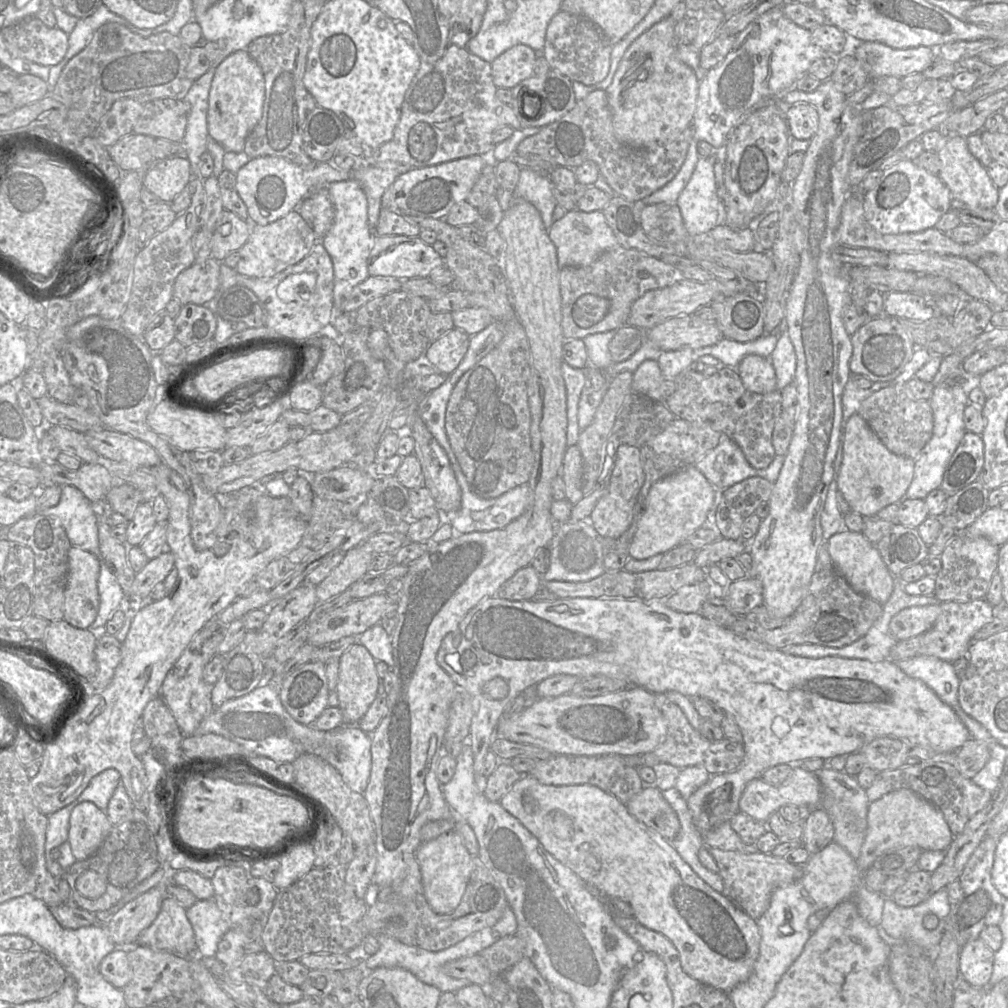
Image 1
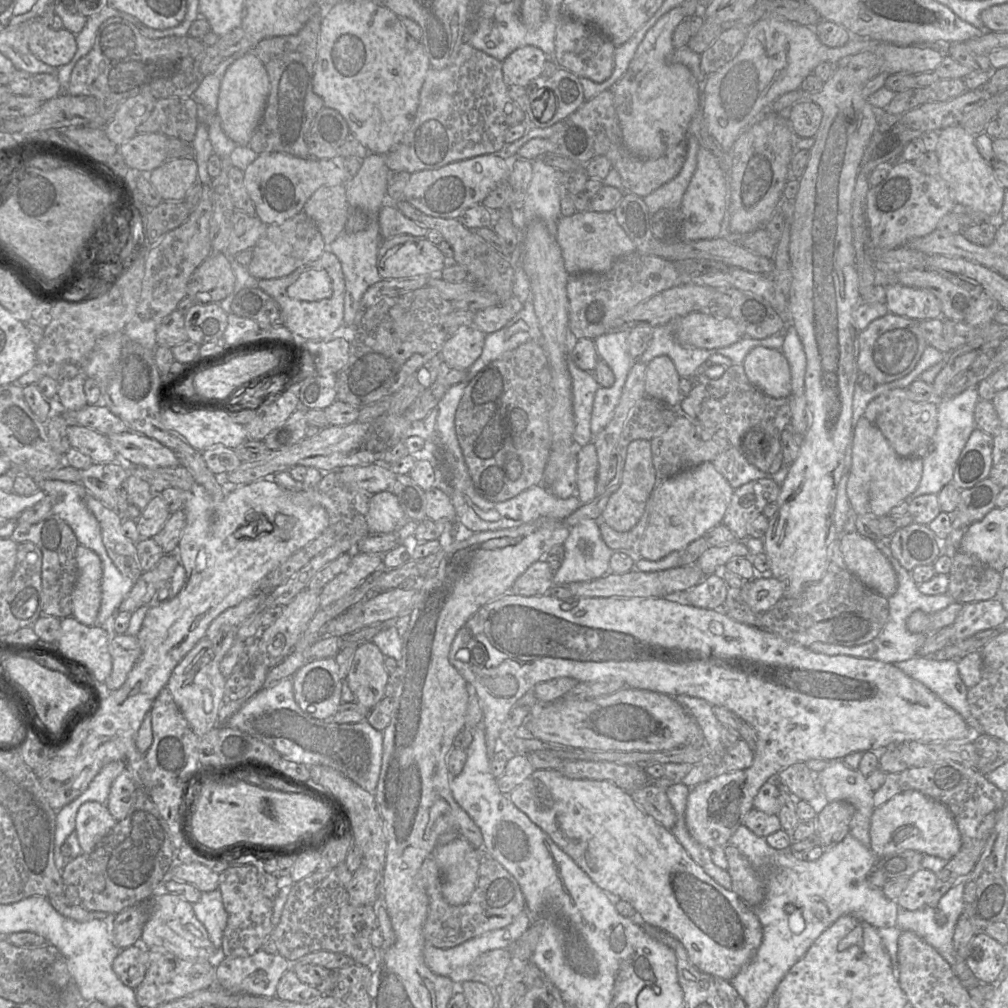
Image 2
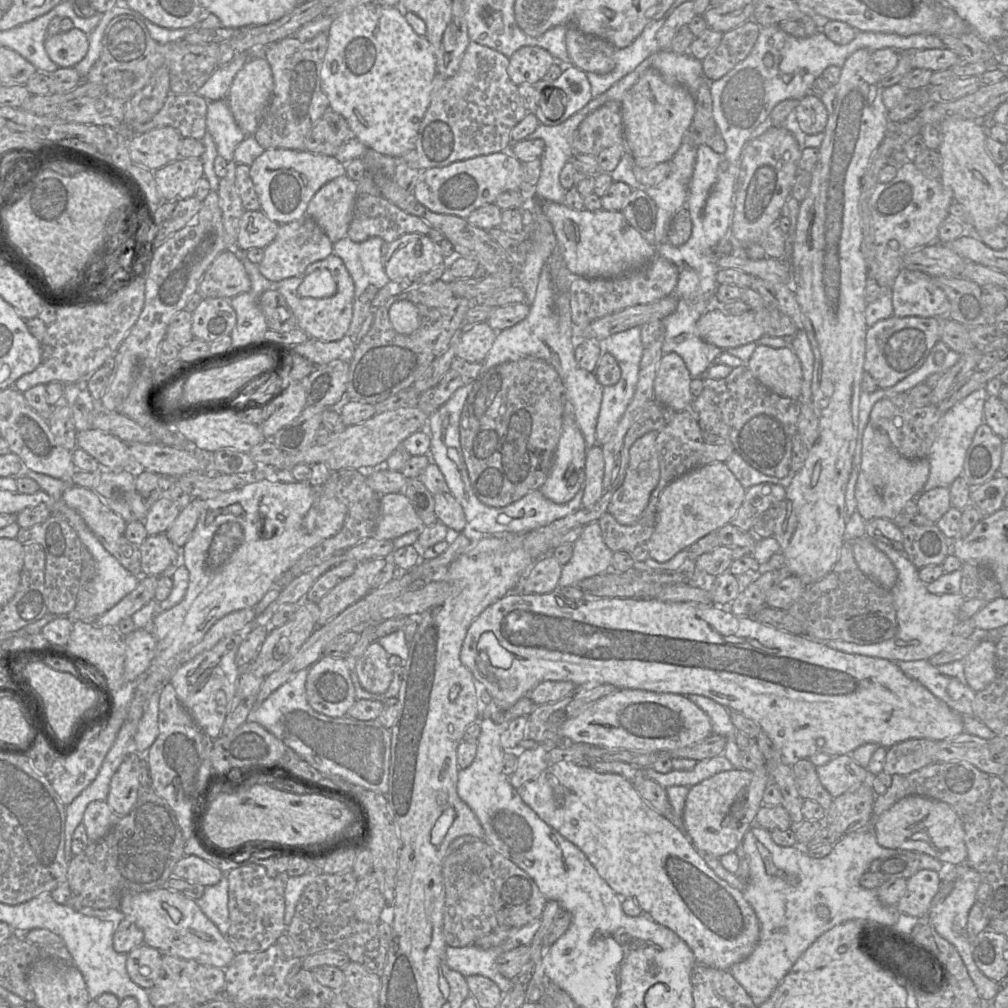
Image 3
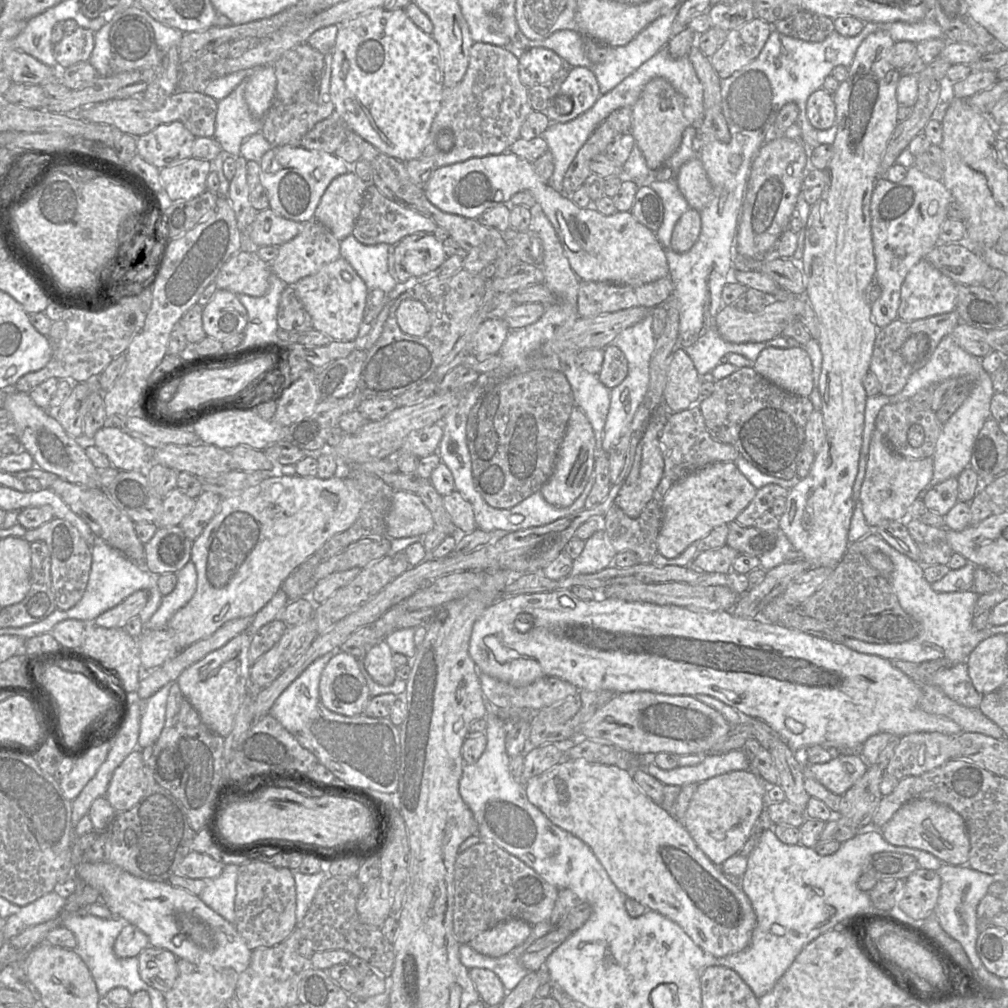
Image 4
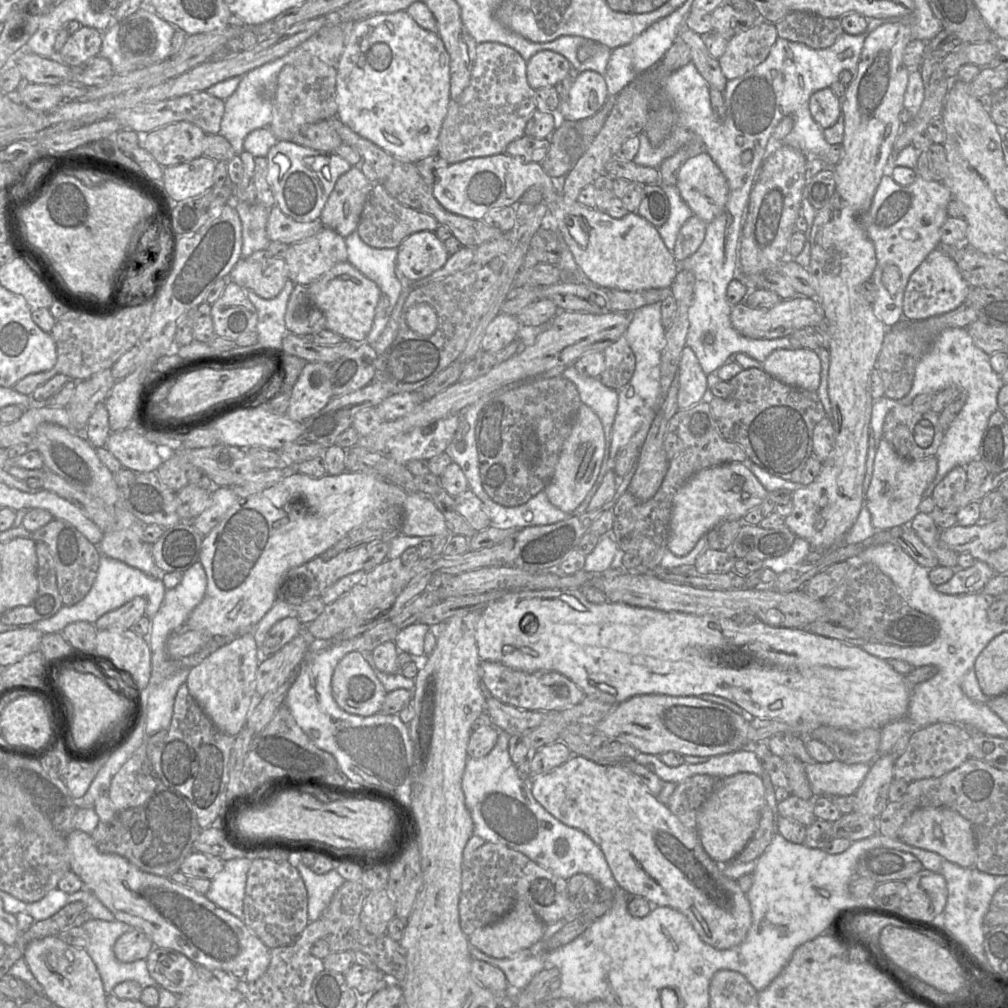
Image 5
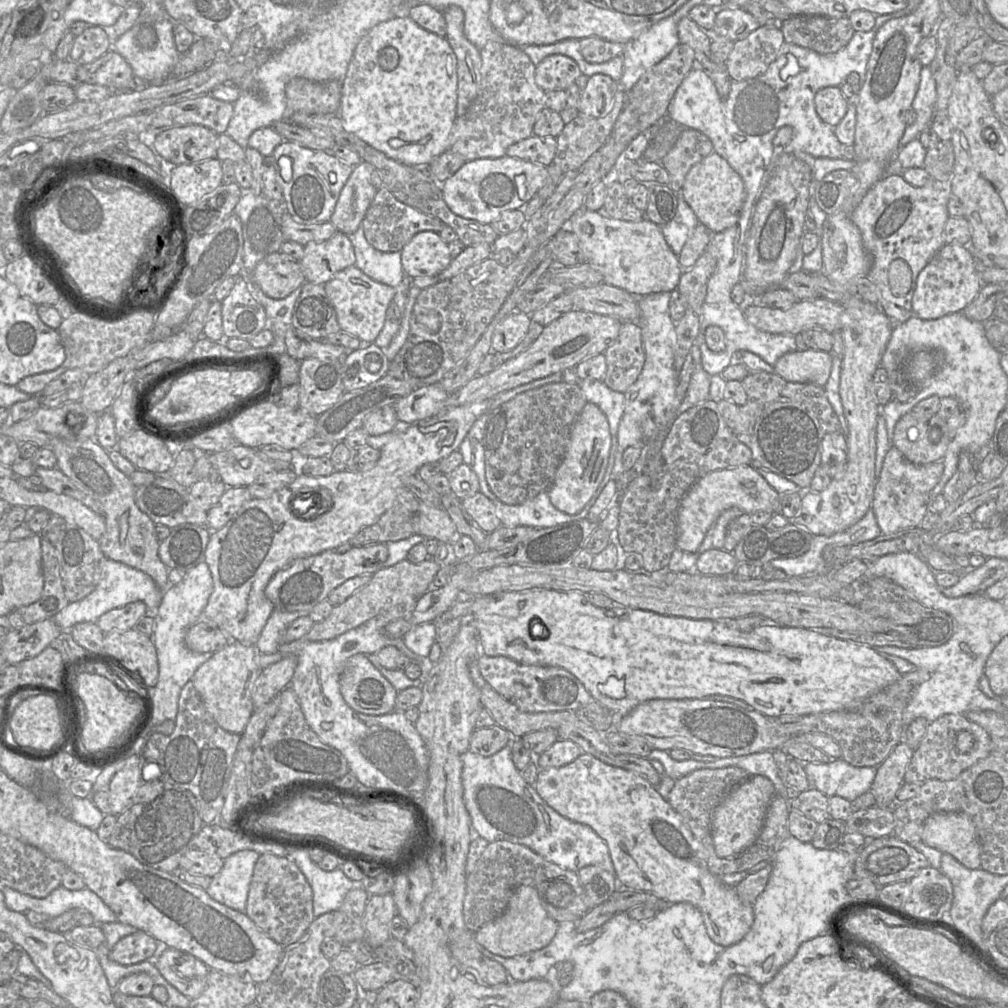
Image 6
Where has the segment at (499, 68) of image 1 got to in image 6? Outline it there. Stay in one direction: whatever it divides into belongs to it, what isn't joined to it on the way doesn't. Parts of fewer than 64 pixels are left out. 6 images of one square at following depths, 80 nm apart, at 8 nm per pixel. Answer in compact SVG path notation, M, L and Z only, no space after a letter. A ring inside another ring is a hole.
M552 54L536 65L535 82L545 92L566 90L581 74L573 59L562 54Z

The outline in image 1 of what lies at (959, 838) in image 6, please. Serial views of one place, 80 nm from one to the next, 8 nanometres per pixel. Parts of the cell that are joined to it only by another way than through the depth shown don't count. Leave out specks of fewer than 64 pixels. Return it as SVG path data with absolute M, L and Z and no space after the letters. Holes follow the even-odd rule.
M897 789L869 803L867 830L860 854L856 859L859 873L863 876L878 856L890 849L917 846L922 850L946 851L954 839L941 810L916 792Z

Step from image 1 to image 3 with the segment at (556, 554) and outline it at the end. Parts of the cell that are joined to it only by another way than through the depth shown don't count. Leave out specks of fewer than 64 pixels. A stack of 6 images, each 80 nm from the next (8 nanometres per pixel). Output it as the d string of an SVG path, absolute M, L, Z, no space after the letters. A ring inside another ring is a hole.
M598 522L585 525L573 543L571 559L562 567L558 586L573 586L586 578L609 571L613 553L603 540Z

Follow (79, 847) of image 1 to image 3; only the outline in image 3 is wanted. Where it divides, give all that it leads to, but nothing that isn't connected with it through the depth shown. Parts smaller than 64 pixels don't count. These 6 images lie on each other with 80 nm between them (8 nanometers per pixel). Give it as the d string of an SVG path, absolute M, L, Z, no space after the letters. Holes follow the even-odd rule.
M93 801L85 809L82 823L85 827L89 842L96 842L103 838L117 823L116 815L106 801Z

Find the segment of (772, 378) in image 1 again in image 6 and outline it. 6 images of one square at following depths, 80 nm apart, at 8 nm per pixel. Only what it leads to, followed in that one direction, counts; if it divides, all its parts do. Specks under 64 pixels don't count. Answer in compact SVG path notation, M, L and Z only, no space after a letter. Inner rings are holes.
M811 349L790 352L781 356L773 368L775 374L788 382L824 387L831 373L832 355Z

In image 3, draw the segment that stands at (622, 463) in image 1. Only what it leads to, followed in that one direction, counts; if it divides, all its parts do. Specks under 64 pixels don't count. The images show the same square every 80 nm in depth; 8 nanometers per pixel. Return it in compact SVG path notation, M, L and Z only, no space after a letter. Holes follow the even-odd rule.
M651 431L636 440L629 450L629 464L621 486L613 494L607 512L621 525L635 524L645 510L650 496L660 478L660 466L656 450L658 432Z

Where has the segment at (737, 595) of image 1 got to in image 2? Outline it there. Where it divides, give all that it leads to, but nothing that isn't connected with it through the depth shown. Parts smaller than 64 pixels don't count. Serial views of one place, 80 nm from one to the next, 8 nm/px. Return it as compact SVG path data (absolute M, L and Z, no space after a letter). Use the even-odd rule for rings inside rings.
M755 576L740 589L742 601L756 613L766 612L784 598L786 585L771 576Z

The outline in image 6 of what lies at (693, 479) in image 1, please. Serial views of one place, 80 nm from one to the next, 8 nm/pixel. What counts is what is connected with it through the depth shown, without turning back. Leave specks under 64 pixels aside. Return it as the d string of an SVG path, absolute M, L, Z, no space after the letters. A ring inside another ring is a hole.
M751 465L715 470L706 474L688 491L678 509L677 548L685 552L696 553L712 523L718 519L722 512L731 507L738 507L746 514L752 514L756 511L780 513L780 494Z

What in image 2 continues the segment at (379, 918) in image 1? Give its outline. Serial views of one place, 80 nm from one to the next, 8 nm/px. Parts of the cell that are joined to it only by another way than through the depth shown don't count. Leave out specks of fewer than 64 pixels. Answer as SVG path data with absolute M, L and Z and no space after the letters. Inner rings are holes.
M485 848L476 849L476 852L478 855L478 879L476 887L465 903L456 906L450 905L442 896L442 874L433 857L425 859L422 863L421 875L424 878L429 898L427 917L422 929L426 944L436 948L452 948L485 932L506 928L519 914L526 912L525 897L517 880Z

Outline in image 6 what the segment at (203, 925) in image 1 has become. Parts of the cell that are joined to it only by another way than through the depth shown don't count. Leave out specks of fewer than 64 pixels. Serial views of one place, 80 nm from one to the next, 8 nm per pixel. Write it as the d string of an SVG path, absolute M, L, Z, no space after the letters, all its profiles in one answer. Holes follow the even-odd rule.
M253 850L238 851L226 859L220 872L211 879L208 895L215 901L245 912L254 866L260 855Z

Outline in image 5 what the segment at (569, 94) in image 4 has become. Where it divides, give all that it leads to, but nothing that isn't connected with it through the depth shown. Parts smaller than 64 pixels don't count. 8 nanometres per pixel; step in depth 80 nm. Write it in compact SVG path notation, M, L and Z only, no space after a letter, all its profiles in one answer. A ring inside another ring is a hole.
M586 70L576 75L568 100L562 101L554 113L559 120L579 121L594 116L608 98L604 76Z

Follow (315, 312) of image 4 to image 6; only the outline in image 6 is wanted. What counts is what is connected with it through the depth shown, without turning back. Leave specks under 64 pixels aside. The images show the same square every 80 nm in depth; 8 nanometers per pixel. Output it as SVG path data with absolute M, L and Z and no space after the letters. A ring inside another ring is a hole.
M350 266L337 272L324 284L324 289L336 312L341 331L373 343L383 328L386 310L395 295L395 288L377 282L359 268Z

